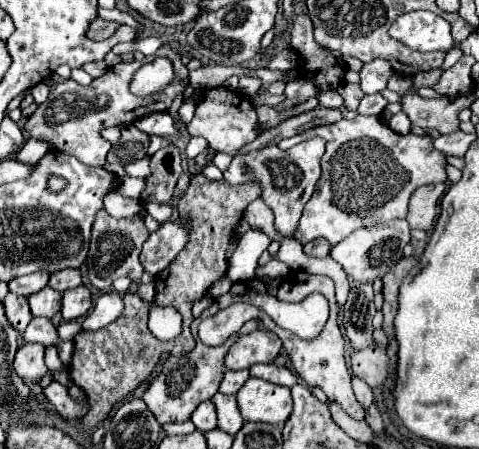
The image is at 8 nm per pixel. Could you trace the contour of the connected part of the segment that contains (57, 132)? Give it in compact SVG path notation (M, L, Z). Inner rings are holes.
M163 44L159 48L159 54L169 56L171 62L175 64L175 72L177 72L175 82L165 92L155 94L153 98L137 98L129 92L129 80L133 78L135 70L139 66L143 66L145 62L151 62L155 56L147 56L141 62L139 60L121 62L121 64L115 64L115 66L107 68L107 72L103 76L95 78L89 86L81 86L71 78L53 86L49 98L43 104L39 104L37 110L33 112L33 116L27 120L25 130L29 132L29 136L33 136L37 140L49 140L59 150L69 152L71 156L75 156L79 162L83 162L87 166L103 166L105 156L111 148L111 144L107 140L103 140L103 136L101 136L103 128L131 124L131 122L135 122L143 116L149 116L153 112L167 112L173 106L173 100L177 96L183 98L185 90L189 88L189 82L187 82L189 70L181 62L179 50L169 46L169 44Z

